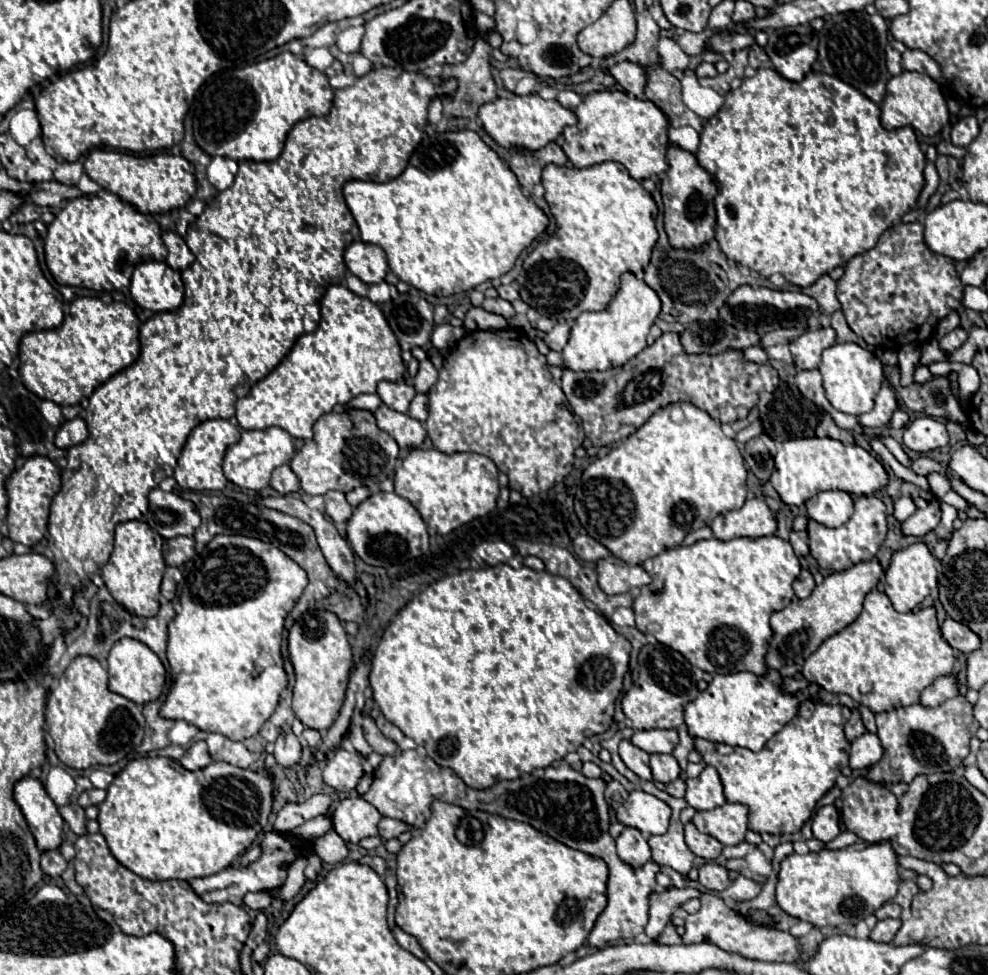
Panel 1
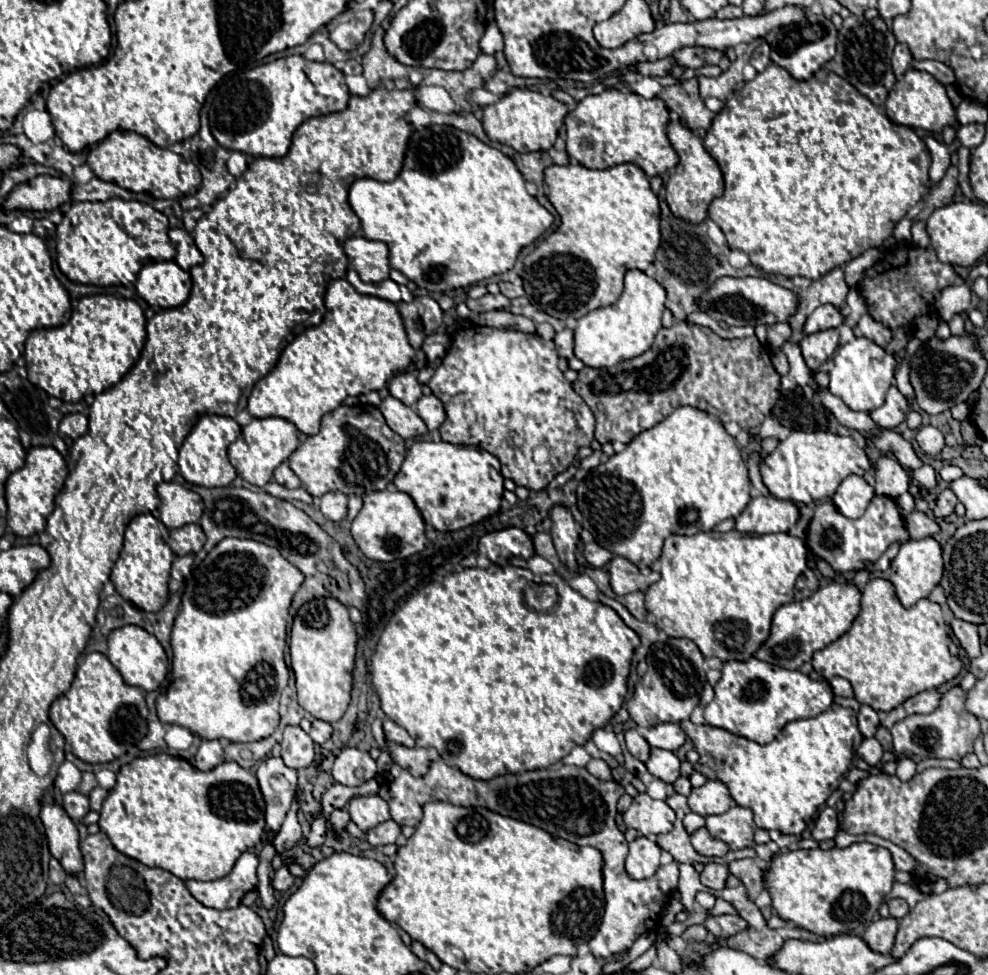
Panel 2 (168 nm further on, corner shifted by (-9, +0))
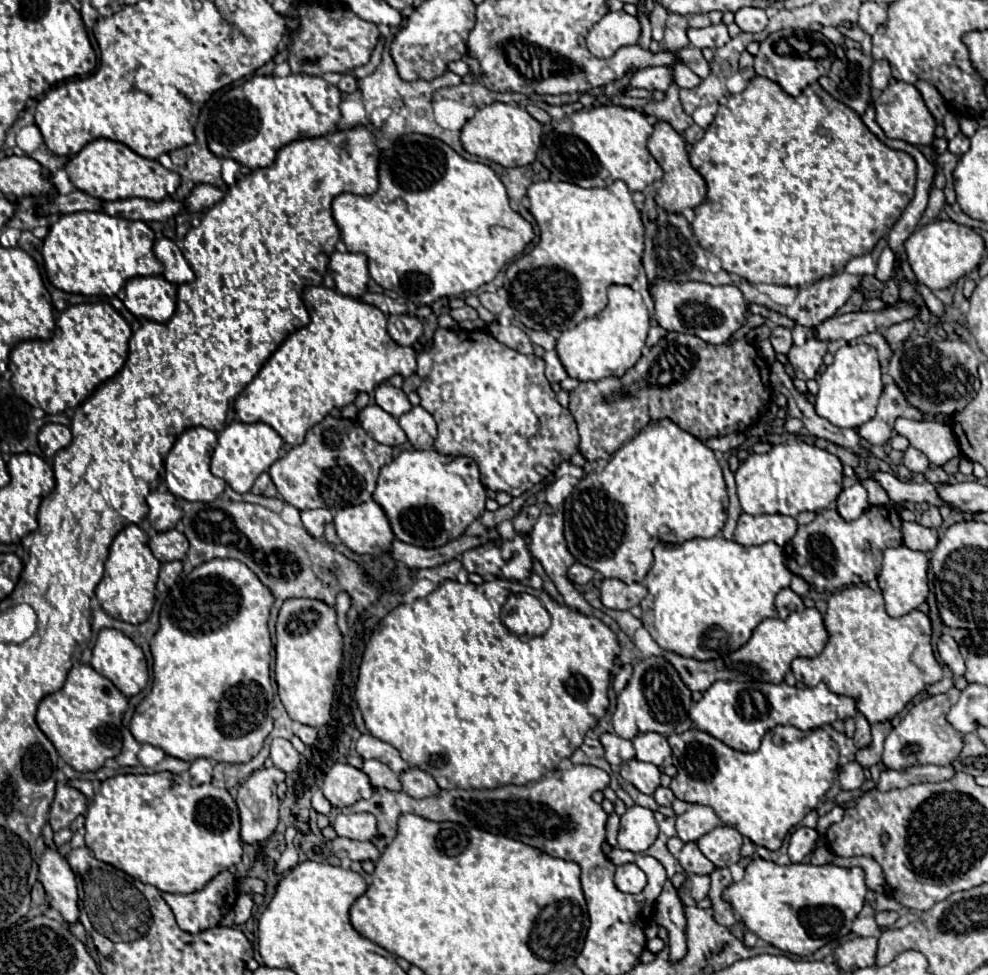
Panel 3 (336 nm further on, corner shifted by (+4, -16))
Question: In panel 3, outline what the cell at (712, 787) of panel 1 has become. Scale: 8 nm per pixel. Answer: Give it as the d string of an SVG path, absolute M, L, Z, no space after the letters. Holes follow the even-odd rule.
M689 804L687 812L677 816L677 836L683 842L697 842L703 834L711 832L719 824L713 808L703 804Z

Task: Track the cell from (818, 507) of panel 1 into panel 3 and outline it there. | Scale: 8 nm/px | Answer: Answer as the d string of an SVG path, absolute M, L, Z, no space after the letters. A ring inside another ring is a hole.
M863 484L843 488L843 492L837 498L837 510L845 520L859 518L867 508L869 508L869 498Z

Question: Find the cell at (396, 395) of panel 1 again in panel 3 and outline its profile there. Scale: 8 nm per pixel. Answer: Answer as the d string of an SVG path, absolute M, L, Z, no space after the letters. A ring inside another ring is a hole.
M383 382L381 386L377 386L375 400L385 412L389 412L395 418L399 418L403 412L411 410L411 402L407 400L407 394L401 388L391 386L389 382Z

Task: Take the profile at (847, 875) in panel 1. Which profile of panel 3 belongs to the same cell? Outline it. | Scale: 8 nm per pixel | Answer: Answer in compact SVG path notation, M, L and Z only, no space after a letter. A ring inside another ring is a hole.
M757 856L745 868L743 880L733 882L723 890L723 900L733 908L735 914L741 916L743 924L765 942L773 944L783 952L791 952L797 956L811 956L821 946L829 942L841 942L843 936L851 932L851 924L865 904L865 894L867 894L867 886L865 886L865 874L861 868L839 868L833 864L779 866L775 862L769 862Z

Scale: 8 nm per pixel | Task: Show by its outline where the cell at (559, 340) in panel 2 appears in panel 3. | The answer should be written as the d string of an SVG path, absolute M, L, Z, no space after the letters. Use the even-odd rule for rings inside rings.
M555 350L547 352L547 354L543 356L543 360L547 362L545 376L547 376L547 380L549 380L549 382L561 382L561 380L565 380L565 378L567 378L567 372L565 372L563 364L559 362L559 356L557 356L557 352L555 352Z

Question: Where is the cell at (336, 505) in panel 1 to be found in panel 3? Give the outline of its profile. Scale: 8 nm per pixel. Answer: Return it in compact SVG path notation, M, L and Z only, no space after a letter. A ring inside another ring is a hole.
M303 510L301 520L313 538L323 538L323 528L333 520L333 514L329 510Z

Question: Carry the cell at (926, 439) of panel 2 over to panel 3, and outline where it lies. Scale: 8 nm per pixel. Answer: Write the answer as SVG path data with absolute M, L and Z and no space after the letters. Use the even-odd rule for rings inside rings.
M907 448L907 450L905 450L903 464L905 464L911 472L919 472L919 474L925 474L925 470L929 468L927 456L923 456L923 452L919 452L919 450L915 450L915 448Z

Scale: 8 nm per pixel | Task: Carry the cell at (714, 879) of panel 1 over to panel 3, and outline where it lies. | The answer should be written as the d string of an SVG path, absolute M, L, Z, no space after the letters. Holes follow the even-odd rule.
M689 874L687 880L677 888L677 894L685 906L695 906L699 900L703 900L709 892L709 876L697 876Z

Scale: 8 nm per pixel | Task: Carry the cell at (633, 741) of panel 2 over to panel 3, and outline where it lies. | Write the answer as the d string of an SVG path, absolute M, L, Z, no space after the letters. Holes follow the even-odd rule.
M605 732L605 734L599 736L599 742L605 748L605 760L611 766L619 766L623 760L635 758L635 748L633 748L631 740L625 740L625 738L617 736L617 734Z

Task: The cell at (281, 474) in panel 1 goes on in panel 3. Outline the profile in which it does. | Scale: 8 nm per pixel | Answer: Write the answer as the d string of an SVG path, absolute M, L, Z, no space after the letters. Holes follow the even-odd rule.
M263 472L263 474L255 480L251 492L253 492L253 494L263 494L263 496L279 496L279 492L277 492L277 488L275 488L275 484L271 482L271 478L269 478L267 472Z

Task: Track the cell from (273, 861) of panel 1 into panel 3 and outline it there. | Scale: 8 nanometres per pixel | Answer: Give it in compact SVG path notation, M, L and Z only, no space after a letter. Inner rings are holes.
M221 872L203 890L197 890L197 892L191 892L191 894L169 894L169 892L163 892L161 896L171 906L179 928L189 932L189 934L199 934L203 930L215 928L221 922L221 918L233 908L233 904L237 900L237 876L231 874L231 872Z

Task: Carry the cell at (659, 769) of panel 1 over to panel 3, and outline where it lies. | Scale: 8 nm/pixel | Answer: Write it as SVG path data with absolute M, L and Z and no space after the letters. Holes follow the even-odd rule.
M631 758L627 762L621 762L619 774L623 776L623 780L633 784L643 794L653 794L655 788L659 786L659 774L661 772L655 764L647 764L647 762Z

